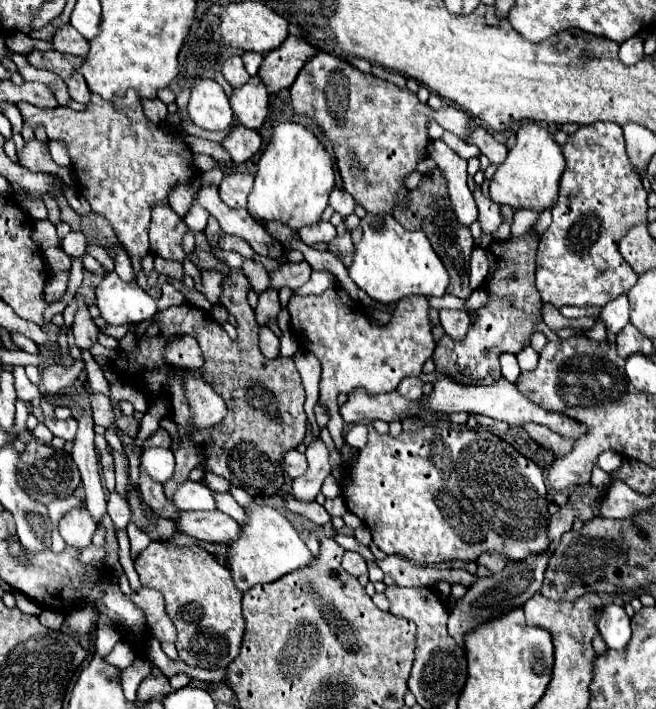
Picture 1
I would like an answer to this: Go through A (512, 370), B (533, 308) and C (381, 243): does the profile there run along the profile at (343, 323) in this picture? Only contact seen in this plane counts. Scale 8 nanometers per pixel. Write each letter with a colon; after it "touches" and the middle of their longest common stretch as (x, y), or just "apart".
A: apart
B: touches (434, 349)
C: touches (412, 294)

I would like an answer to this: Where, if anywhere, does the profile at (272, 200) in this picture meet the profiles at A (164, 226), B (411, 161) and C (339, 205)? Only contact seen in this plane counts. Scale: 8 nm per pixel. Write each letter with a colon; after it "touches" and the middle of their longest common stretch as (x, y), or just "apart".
A: apart
B: touches (328, 148)
C: touches (328, 194)

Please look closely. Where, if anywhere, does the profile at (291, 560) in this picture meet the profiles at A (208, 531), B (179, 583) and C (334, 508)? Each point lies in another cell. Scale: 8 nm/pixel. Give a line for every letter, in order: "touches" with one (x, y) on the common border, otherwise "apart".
A: touches (240, 537)
B: touches (234, 580)
C: apart

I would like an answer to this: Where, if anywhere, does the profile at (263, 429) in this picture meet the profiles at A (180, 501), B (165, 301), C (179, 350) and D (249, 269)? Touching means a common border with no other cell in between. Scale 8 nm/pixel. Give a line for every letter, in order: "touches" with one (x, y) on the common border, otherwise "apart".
A: touches (177, 489)
B: touches (170, 307)
C: touches (198, 345)
D: touches (246, 277)

